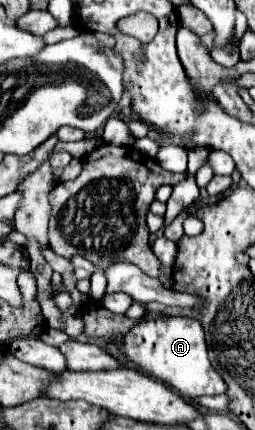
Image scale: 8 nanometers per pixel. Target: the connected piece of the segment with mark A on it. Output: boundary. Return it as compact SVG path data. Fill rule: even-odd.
M164 317L156 321L142 321L124 337L126 357L138 365L140 371L164 381L182 397L196 399L202 395L226 393L226 383L212 367L204 341L202 325L188 317Z

